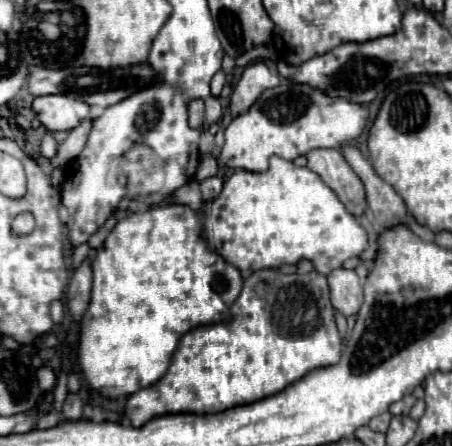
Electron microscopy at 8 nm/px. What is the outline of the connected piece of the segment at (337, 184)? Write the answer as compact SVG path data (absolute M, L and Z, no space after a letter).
M318 148L306 154L306 168L320 174L322 182L336 190L336 196L340 202L344 202L346 210L352 216L360 216L366 206L364 198L364 186L360 178L354 174L354 170L346 164L340 150L336 148Z

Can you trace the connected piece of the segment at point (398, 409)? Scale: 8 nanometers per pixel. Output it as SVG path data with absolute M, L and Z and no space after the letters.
M408 394L408 396L404 396L400 402L394 402L392 406L390 406L390 414L402 414L402 416L406 416L408 412L410 412L410 408L414 406L414 402L416 402L416 398L412 396L412 394Z

